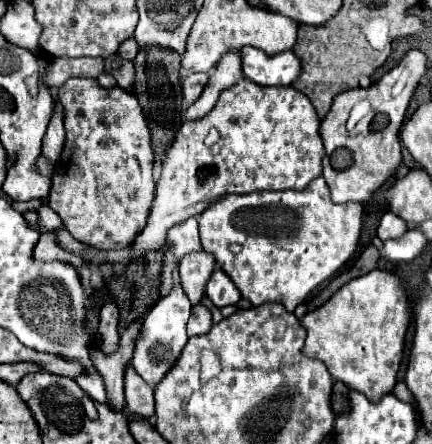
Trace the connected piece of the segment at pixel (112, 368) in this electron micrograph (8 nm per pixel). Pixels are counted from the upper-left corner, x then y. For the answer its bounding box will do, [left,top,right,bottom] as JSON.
[92,323,140,411]

